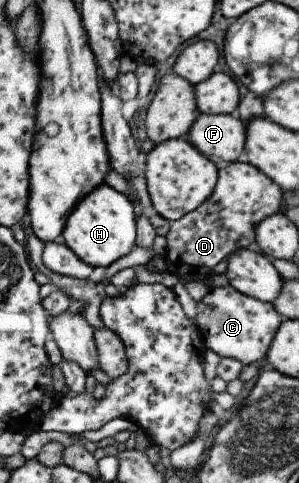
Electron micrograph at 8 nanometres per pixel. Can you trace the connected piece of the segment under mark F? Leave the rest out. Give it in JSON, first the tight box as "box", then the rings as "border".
{"box":[187,114,246,169],"border":[[[200,114],[187,139],[203,155],[213,160],[218,169],[225,169],[229,166],[229,163],[239,161],[237,157],[242,155],[246,135],[246,129],[243,129],[243,121],[237,121],[237,118],[229,117],[229,114]]]}

